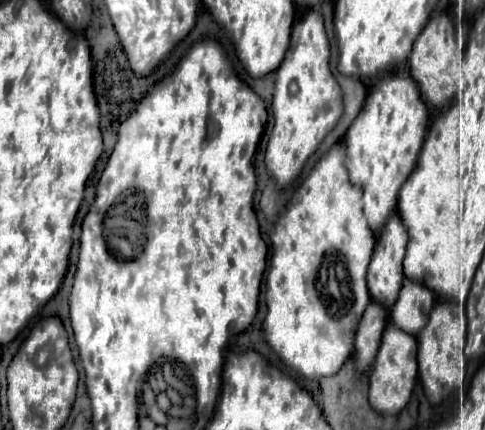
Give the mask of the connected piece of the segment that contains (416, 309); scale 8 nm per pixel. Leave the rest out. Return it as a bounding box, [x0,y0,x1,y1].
[391,279,435,337]

